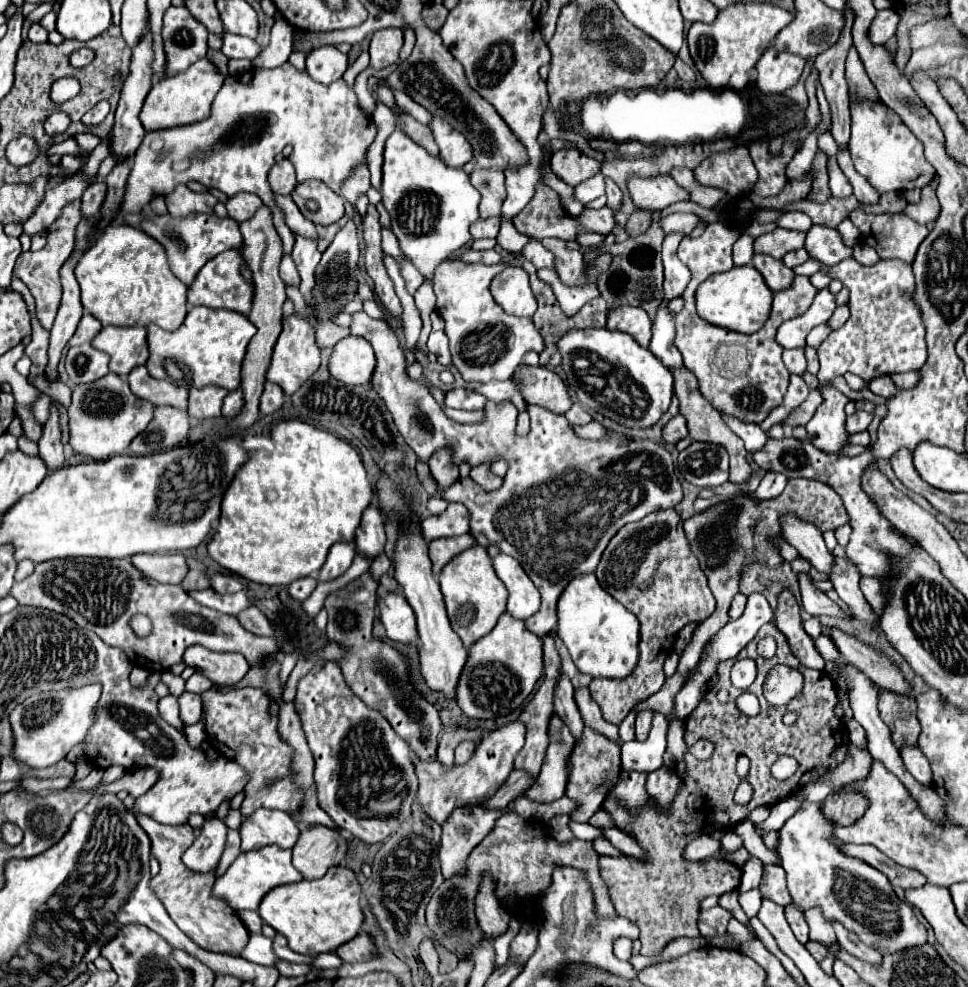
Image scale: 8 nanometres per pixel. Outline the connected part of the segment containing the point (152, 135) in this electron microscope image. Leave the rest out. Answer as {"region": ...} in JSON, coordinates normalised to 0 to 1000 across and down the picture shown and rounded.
{"region":[[[293,64],[293,66],[285,68],[285,70],[258,70],[258,72],[254,72],[252,76],[244,76],[244,78],[236,76],[233,82],[231,82],[231,86],[229,86],[229,90],[225,92],[225,96],[223,96],[223,100],[221,100],[221,104],[219,104],[219,117],[217,117],[215,121],[211,121],[211,123],[207,123],[207,125],[188,127],[188,129],[167,131],[167,133],[153,133],[153,135],[149,137],[149,141],[147,141],[147,145],[145,145],[140,157],[138,157],[138,167],[136,167],[136,173],[134,173],[134,179],[132,179],[132,185],[130,185],[130,200],[128,200],[128,204],[126,204],[126,212],[122,212],[122,216],[118,216],[118,224],[120,224],[120,222],[128,222],[132,216],[147,216],[147,212],[151,212],[159,200],[171,200],[171,198],[176,198],[178,191],[180,191],[182,187],[186,187],[186,185],[205,183],[205,185],[209,185],[209,187],[213,187],[213,189],[219,189],[219,191],[225,191],[225,194],[233,196],[236,200],[248,196],[248,194],[269,198],[269,202],[271,202],[271,204],[281,212],[281,216],[285,218],[285,228],[283,228],[283,230],[285,230],[285,234],[287,234],[291,243],[293,257],[300,258],[305,246],[305,241],[302,234],[295,230],[289,212],[283,212],[281,196],[279,196],[279,189],[277,189],[277,183],[275,183],[277,173],[279,173],[279,169],[283,167],[283,159],[285,159],[287,155],[291,155],[291,151],[293,151],[295,147],[302,147],[303,153],[299,158],[299,162],[304,167],[308,184],[311,185],[312,183],[327,181],[335,183],[341,191],[349,196],[349,194],[351,194],[351,185],[362,177],[362,173],[364,173],[370,165],[376,165],[376,163],[378,163],[376,155],[378,155],[378,151],[380,151],[380,147],[384,145],[386,137],[388,137],[388,129],[386,129],[384,121],[382,121],[380,117],[376,117],[376,114],[370,110],[370,102],[368,102],[366,92],[362,92],[353,80],[349,80],[349,82],[345,82],[345,84],[341,84],[341,86],[331,86],[331,84],[322,82],[322,80],[318,78],[318,74],[306,72],[300,64]]]}

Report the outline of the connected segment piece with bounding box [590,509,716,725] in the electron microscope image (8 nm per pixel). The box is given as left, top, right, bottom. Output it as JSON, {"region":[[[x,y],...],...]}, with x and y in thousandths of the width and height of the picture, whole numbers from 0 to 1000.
{"region":[[[698,516],[678,518],[657,530],[645,532],[634,546],[630,546],[616,576],[616,585],[620,593],[661,629],[661,666],[651,686],[612,688],[610,692],[612,708],[618,712],[622,726],[636,735],[655,718],[655,714],[680,702],[688,690],[684,676],[688,666],[694,662],[698,641],[709,631],[731,627],[740,615],[740,609],[731,595],[729,583],[713,558],[705,538],[705,526]]]}

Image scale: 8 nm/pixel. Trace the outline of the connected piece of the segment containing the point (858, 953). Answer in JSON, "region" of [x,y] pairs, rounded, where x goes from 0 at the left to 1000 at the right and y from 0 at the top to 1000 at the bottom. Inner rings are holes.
{"region":[[[862,935],[862,943],[864,943],[868,959],[872,964],[876,964],[880,970],[884,970],[888,974],[895,974],[895,976],[899,976],[903,980],[907,980],[911,976],[911,968],[905,961],[895,959],[893,955],[888,955],[888,951],[882,945],[878,945],[876,941],[872,941],[868,935]]]}

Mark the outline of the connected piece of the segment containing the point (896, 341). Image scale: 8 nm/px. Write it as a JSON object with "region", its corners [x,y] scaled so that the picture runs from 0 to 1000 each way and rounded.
{"region":[[[884,262],[868,264],[862,271],[847,268],[847,275],[866,283],[876,295],[876,311],[880,315],[878,323],[866,335],[860,335],[845,352],[847,376],[845,386],[857,388],[862,382],[872,380],[874,376],[884,378],[893,386],[899,386],[907,380],[934,378],[950,374],[957,366],[957,345],[955,345],[955,329],[950,315],[942,305],[944,297],[944,279],[942,268],[919,262],[909,264],[901,271],[888,268]]]}

